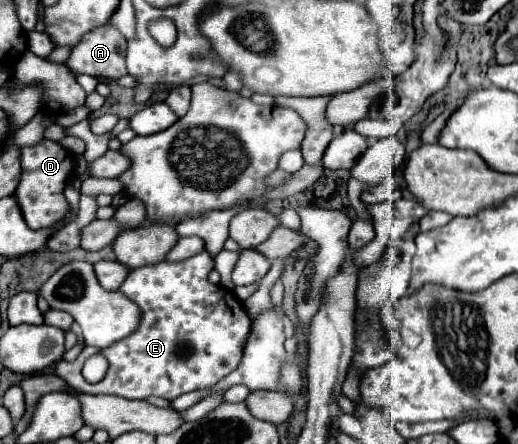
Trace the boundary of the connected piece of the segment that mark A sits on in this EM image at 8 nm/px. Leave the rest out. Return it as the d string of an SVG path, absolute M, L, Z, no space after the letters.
M101 26L87 32L73 48L67 66L83 70L95 78L121 78L125 68L125 38L113 26Z

